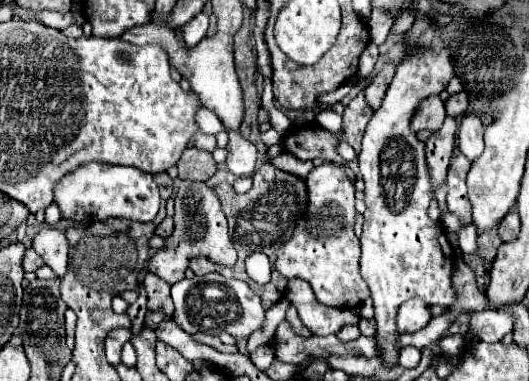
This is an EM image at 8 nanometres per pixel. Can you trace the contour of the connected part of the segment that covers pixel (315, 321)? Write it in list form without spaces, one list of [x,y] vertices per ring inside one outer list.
[[[289,279],[285,297],[297,307],[299,317],[305,323],[305,327],[313,335],[319,335],[319,337],[333,335],[343,325],[359,321],[359,317],[355,317],[349,309],[333,309],[333,307],[325,307],[323,303],[319,303],[309,283],[301,279]]]

